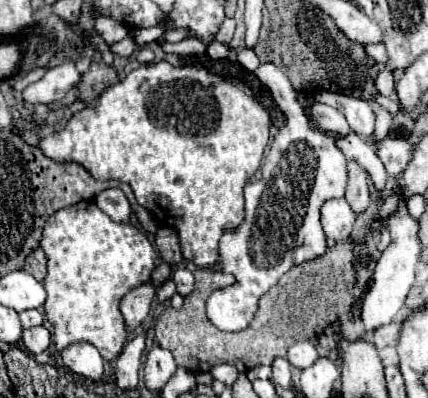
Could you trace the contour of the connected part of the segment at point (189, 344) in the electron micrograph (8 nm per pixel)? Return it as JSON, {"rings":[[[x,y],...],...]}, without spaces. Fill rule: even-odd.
{"rings":[[[348,241],[330,247],[322,257],[300,263],[292,267],[268,293],[258,301],[258,311],[252,323],[236,333],[226,333],[216,329],[206,317],[206,299],[212,291],[234,285],[234,275],[206,267],[196,269],[196,289],[194,295],[184,297],[182,309],[164,309],[156,321],[156,341],[160,347],[170,349],[176,363],[192,373],[210,371],[214,365],[238,365],[254,369],[258,365],[272,365],[274,357],[286,357],[286,349],[294,341],[316,339],[330,323],[334,323],[342,313],[350,311],[354,297],[354,271],[352,271],[352,245]]]}

